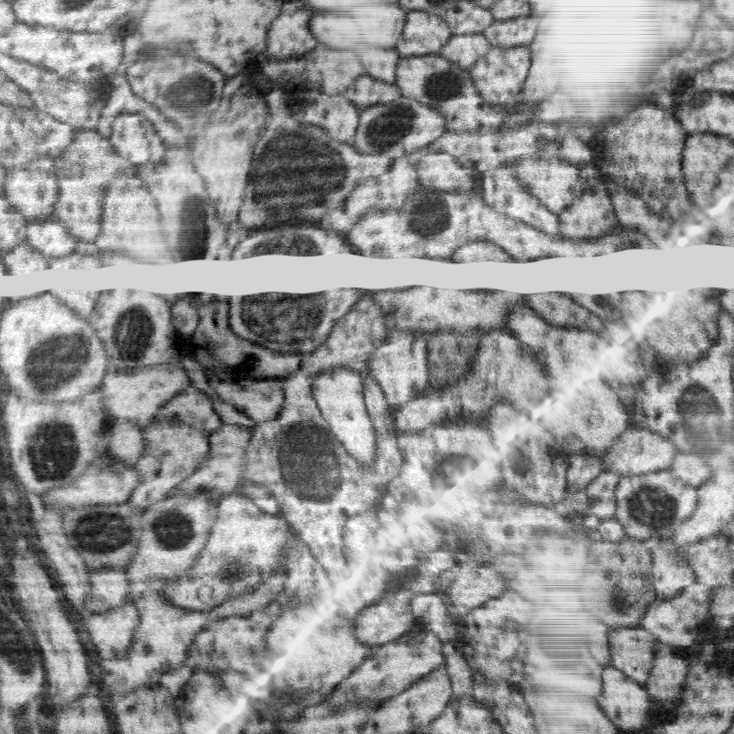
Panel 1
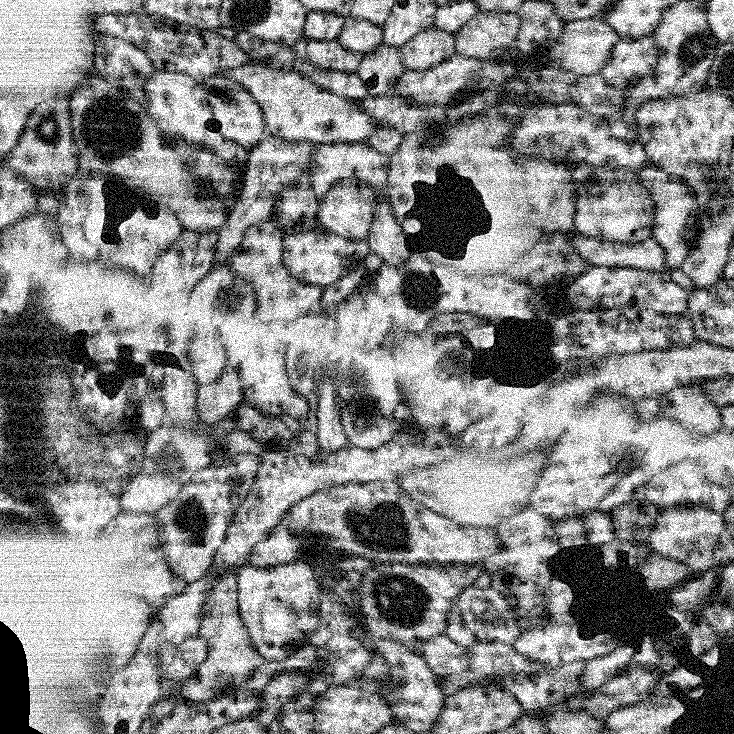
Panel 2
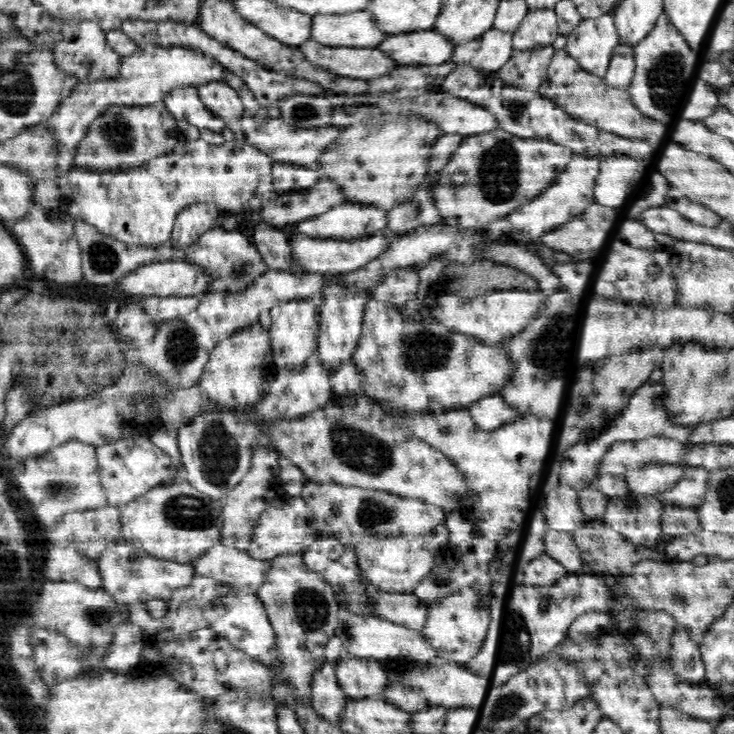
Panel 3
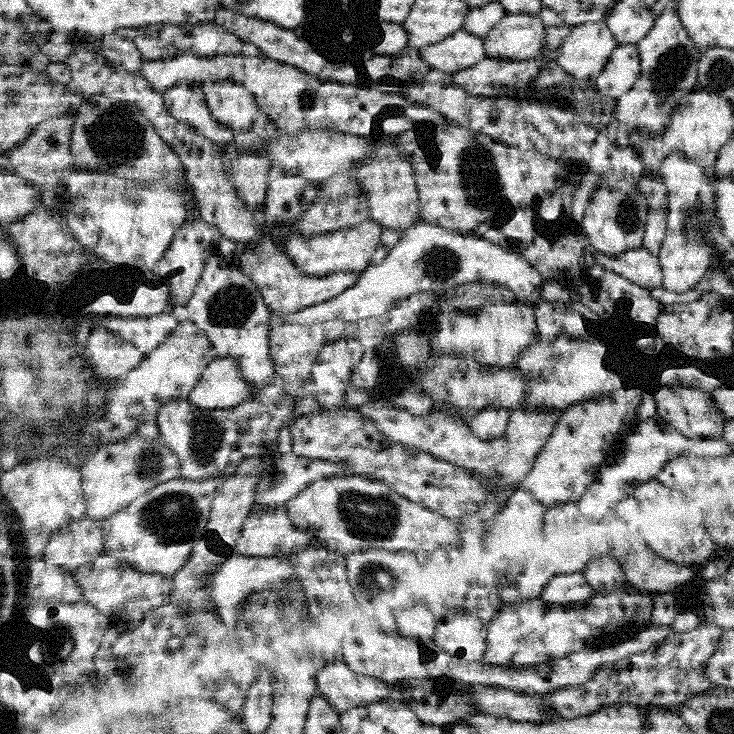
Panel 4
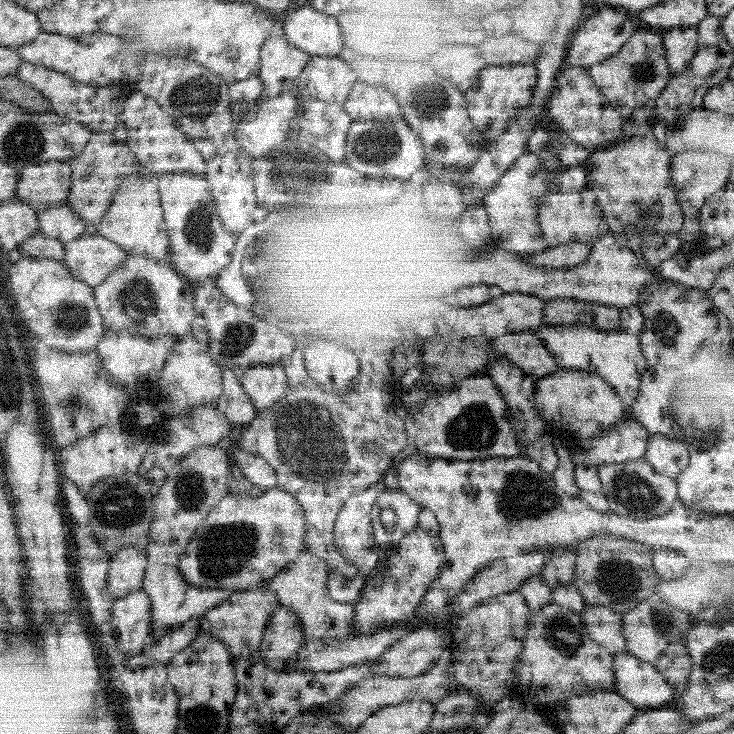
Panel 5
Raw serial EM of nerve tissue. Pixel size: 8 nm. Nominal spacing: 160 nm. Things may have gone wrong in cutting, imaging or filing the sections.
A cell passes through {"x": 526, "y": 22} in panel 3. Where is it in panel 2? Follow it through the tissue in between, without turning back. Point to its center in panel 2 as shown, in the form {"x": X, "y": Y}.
{"x": 490, "y": 36}

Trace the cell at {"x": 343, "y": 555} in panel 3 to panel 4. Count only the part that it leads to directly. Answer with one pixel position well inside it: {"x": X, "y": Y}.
{"x": 330, "y": 599}

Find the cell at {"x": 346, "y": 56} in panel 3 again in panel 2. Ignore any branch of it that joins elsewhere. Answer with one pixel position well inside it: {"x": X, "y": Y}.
{"x": 330, "y": 56}

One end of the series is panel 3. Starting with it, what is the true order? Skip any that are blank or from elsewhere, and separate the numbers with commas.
3, 4, 2, 1, 5

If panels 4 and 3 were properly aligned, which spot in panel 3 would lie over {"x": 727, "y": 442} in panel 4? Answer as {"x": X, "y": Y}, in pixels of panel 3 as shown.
{"x": 719, "y": 426}

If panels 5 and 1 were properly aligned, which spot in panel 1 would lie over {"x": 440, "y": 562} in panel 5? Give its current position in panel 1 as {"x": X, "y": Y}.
{"x": 445, "y": 575}

